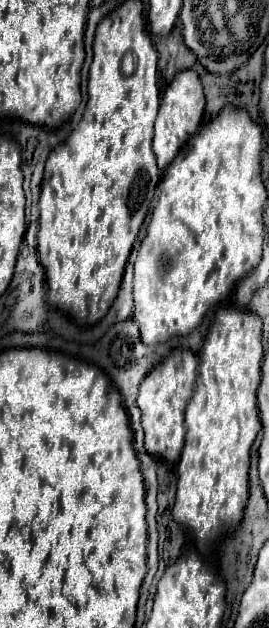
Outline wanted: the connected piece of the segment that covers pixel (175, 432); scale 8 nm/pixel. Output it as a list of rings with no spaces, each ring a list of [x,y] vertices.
[[[188,349],[172,351],[162,363],[158,363],[148,377],[144,377],[138,395],[138,407],[142,411],[142,429],[144,429],[144,447],[154,457],[166,461],[174,467],[180,461],[180,453],[184,447],[184,411],[192,397],[198,377],[198,359]]]

